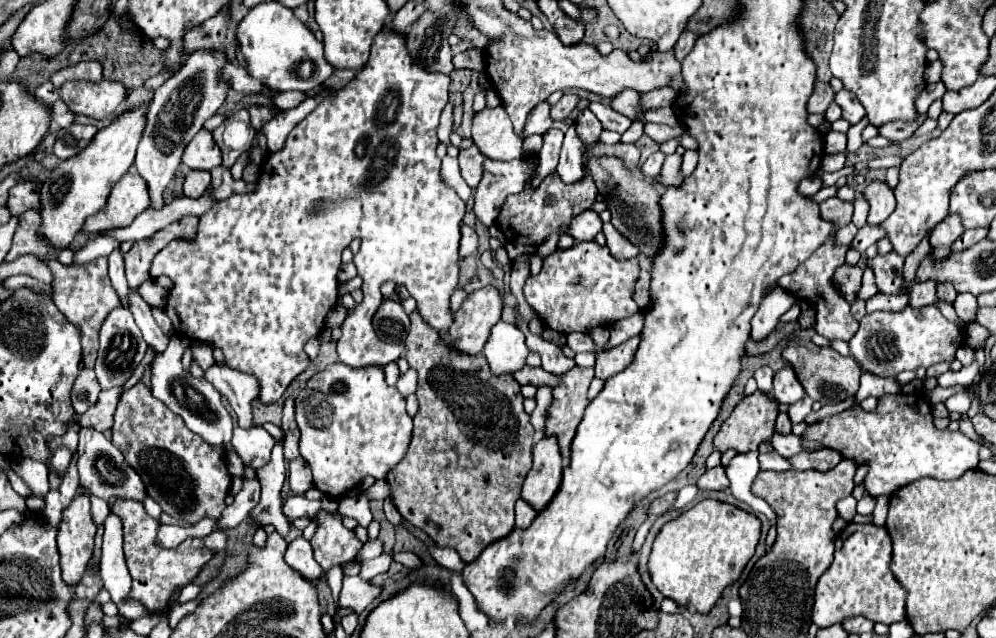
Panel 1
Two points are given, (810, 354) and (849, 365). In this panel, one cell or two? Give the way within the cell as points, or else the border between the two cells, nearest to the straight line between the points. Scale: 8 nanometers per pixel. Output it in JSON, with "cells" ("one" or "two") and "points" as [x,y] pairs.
{"cells":"one","points":[[830,362]]}

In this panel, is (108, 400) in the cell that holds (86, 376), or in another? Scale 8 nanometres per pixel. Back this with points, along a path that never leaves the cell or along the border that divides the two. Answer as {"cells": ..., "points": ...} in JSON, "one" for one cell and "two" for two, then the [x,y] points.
{"cells":"two","points":[[75,413],[83,414],[84,412],[86,412],[86,410],[88,410],[88,408],[90,408],[90,406],[96,404],[101,389]]}

